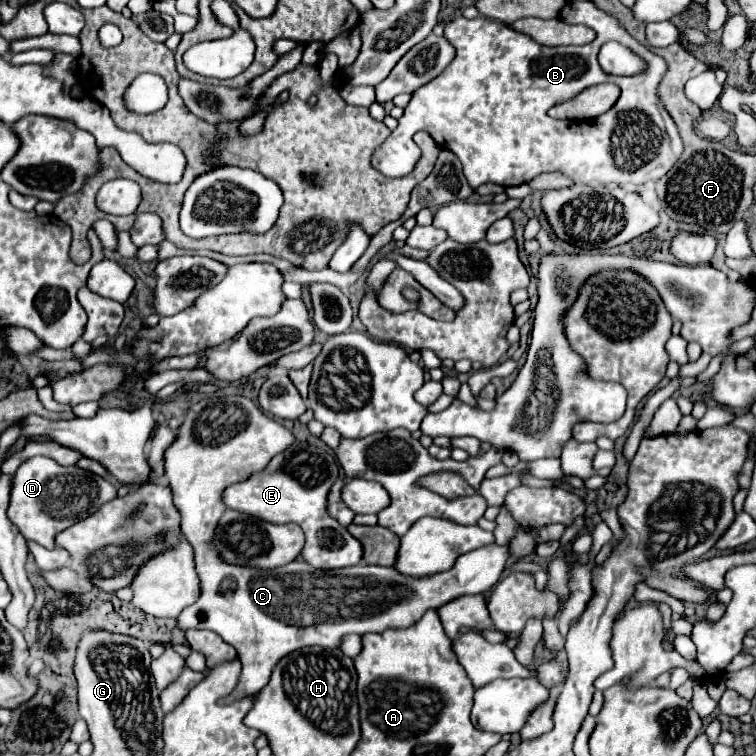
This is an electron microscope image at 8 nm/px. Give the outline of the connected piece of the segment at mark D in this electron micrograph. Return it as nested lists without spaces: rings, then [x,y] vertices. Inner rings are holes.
[[[35,456],[31,460],[25,460],[11,478],[11,500],[7,516],[27,540],[33,540],[45,548],[53,548],[57,532],[97,512],[105,502],[111,502],[115,496],[117,486],[109,480],[87,470],[79,470],[77,466],[65,468],[51,458]]]

